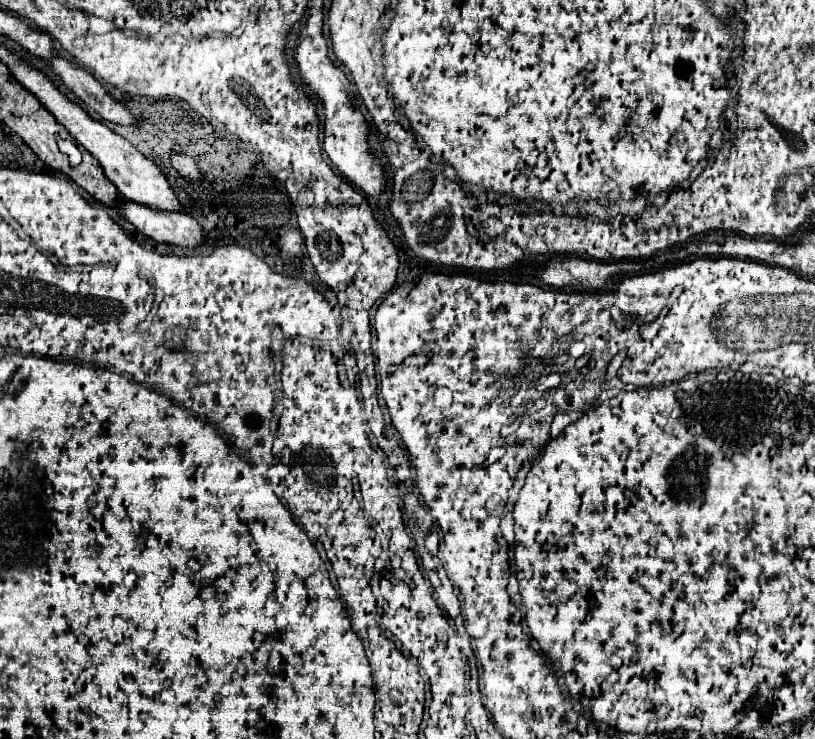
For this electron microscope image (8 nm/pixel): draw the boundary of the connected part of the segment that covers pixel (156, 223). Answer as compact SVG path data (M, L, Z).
M125 198L117 200L117 208L139 232L157 242L189 246L189 248L203 242L201 226L189 214L161 212L155 208L151 210L147 204L143 206Z

